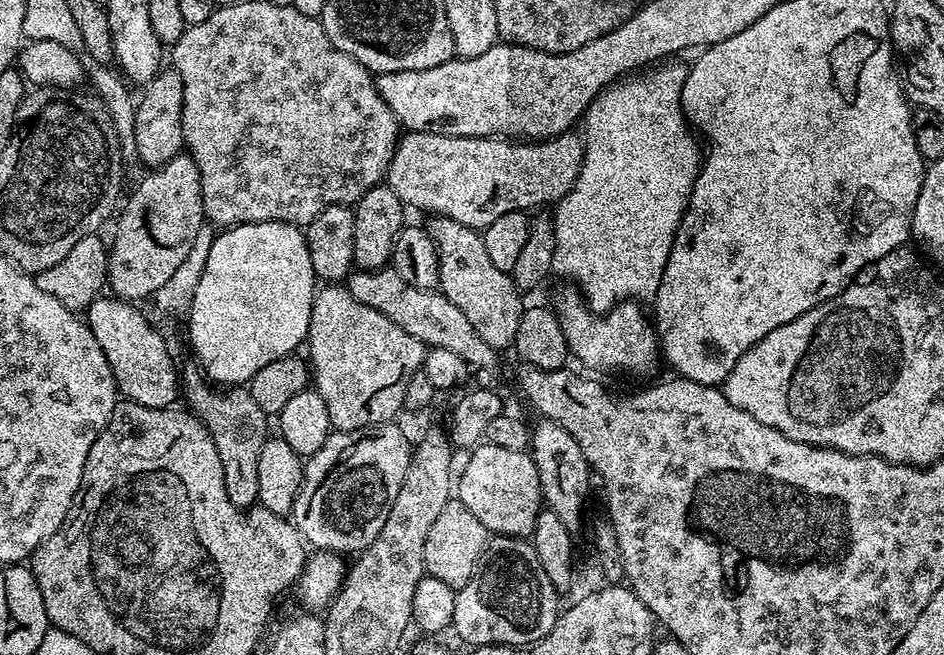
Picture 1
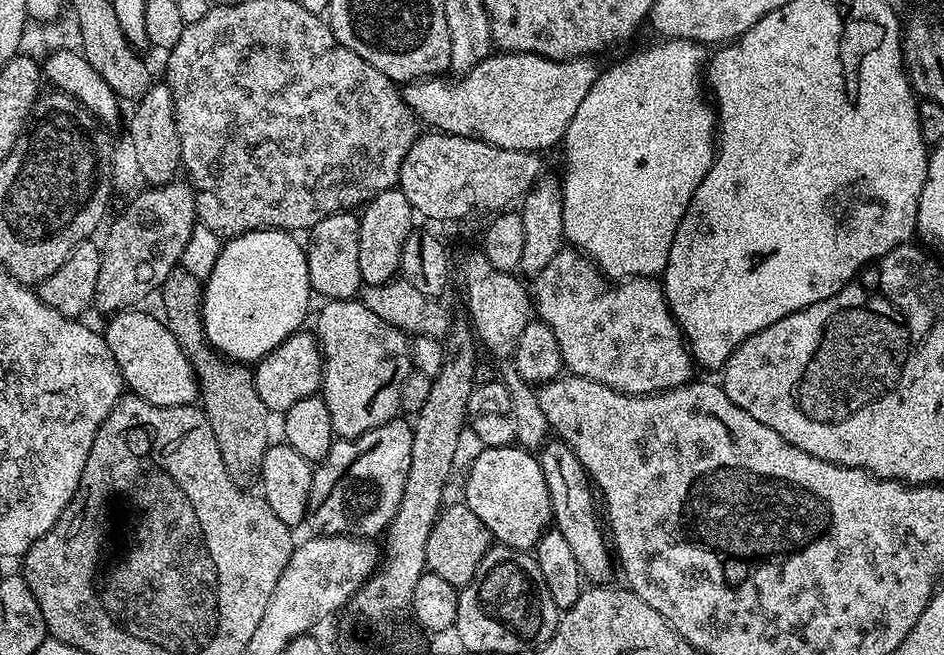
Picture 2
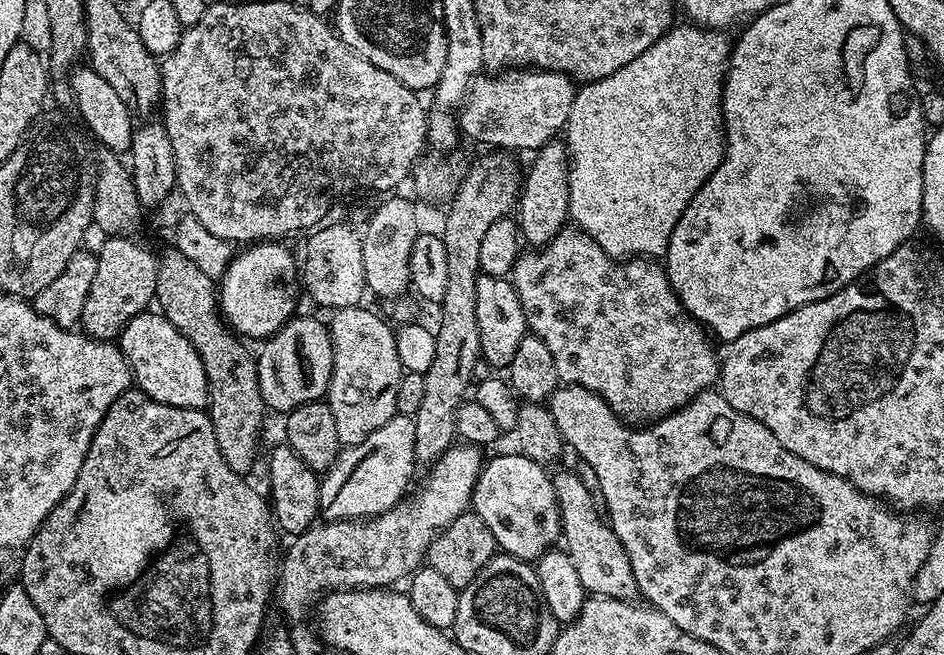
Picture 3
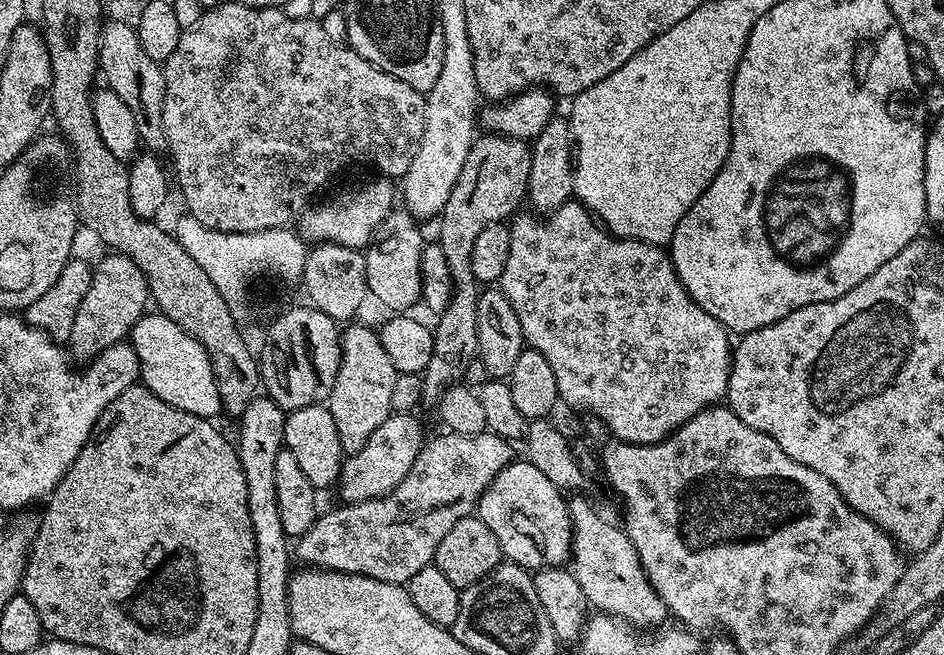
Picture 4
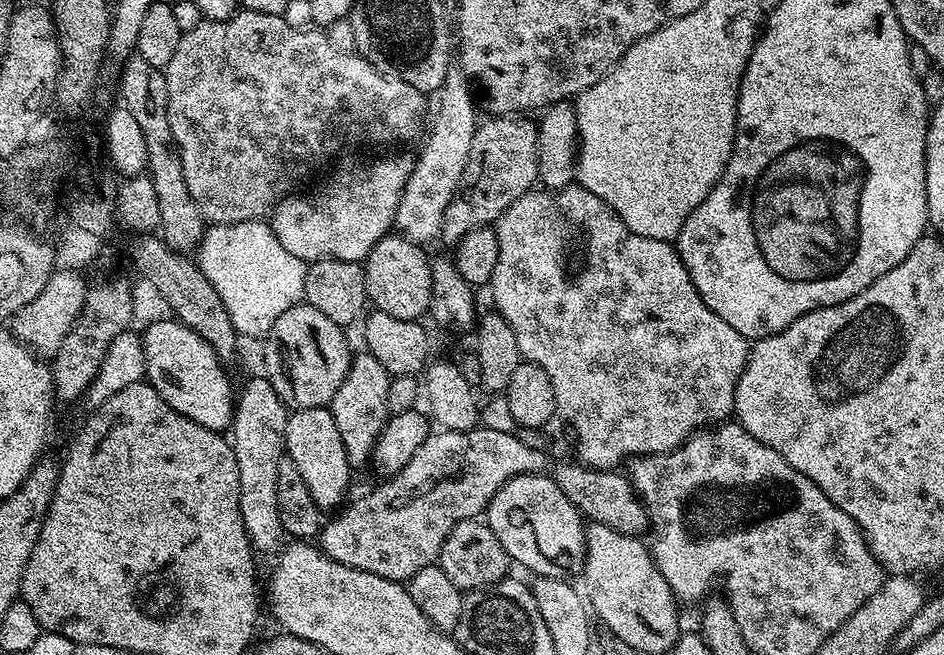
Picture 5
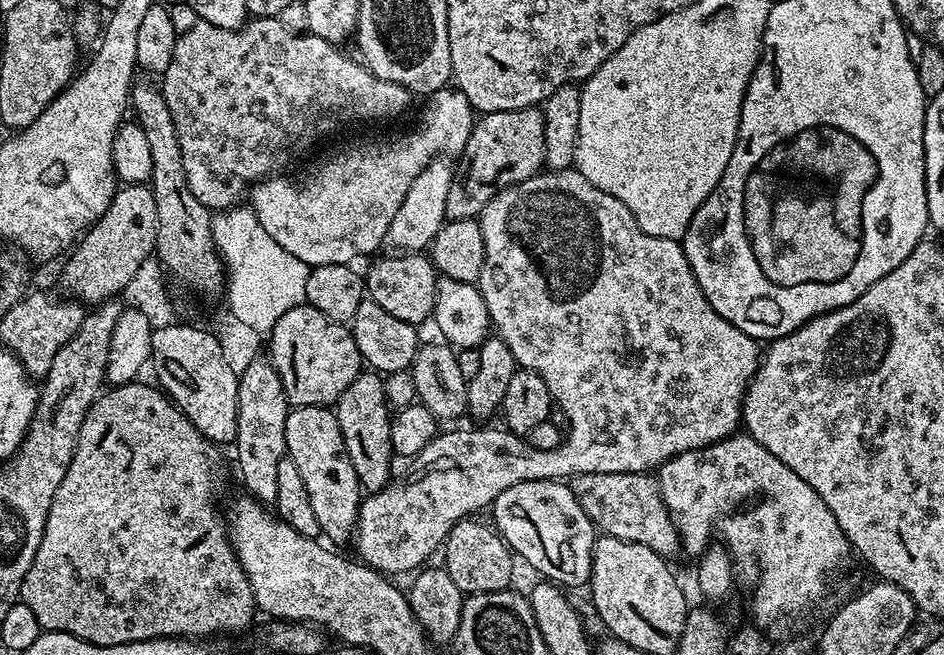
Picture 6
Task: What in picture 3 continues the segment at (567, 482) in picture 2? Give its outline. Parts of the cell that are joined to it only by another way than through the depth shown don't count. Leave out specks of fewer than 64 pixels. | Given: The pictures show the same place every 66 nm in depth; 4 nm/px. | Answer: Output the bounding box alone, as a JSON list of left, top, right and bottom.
[551,471,638,601]

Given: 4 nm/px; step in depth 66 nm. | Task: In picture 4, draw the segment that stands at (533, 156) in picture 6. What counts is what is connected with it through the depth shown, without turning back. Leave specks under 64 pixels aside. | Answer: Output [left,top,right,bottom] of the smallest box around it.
[422,134,532,401]

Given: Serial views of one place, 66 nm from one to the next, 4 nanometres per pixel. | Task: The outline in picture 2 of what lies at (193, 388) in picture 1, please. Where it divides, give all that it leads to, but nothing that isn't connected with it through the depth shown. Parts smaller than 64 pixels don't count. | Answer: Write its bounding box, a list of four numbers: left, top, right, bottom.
[158,266,270,489]

